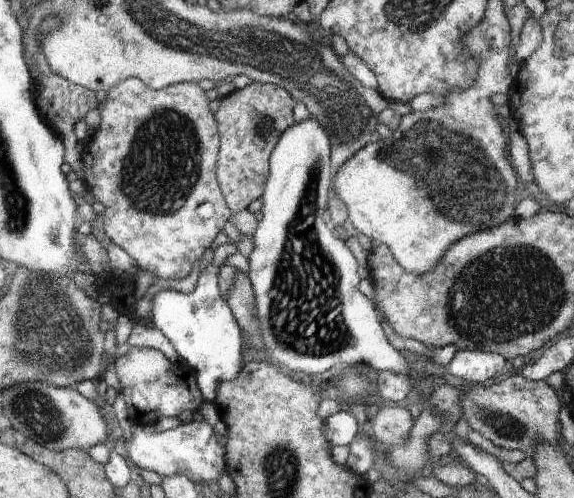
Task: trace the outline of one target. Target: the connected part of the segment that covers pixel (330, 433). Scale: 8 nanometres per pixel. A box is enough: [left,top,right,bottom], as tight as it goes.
[324,410,358,449]

